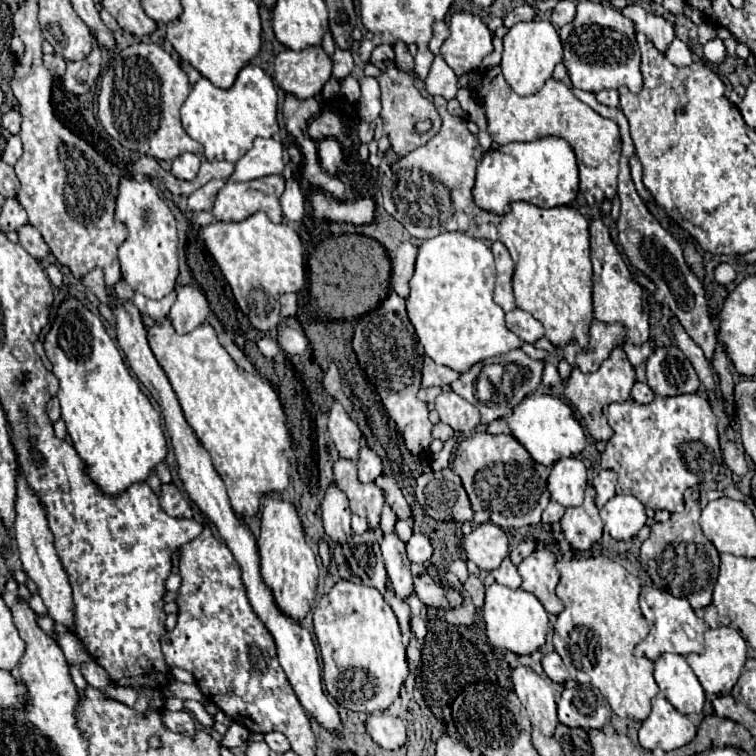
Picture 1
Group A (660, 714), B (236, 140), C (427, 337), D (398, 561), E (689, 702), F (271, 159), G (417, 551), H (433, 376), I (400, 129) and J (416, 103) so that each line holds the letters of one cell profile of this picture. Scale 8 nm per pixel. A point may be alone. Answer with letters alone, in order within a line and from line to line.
A
B
C
D
E
F
G
H
I J

